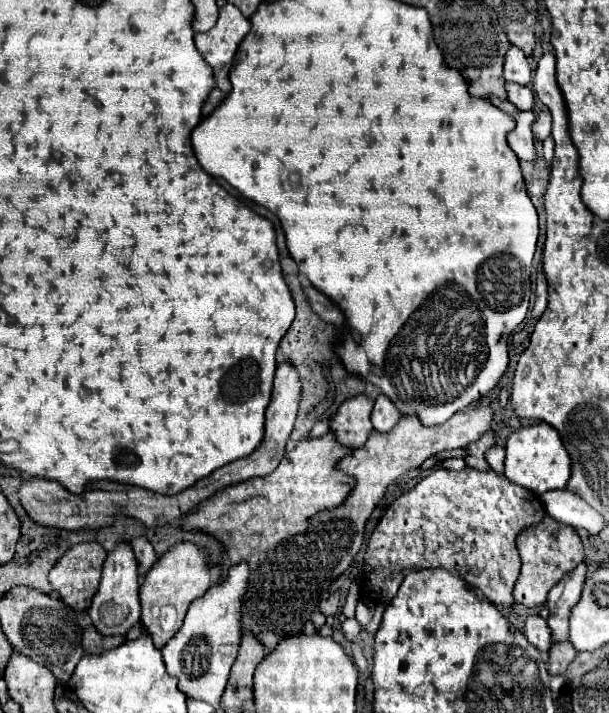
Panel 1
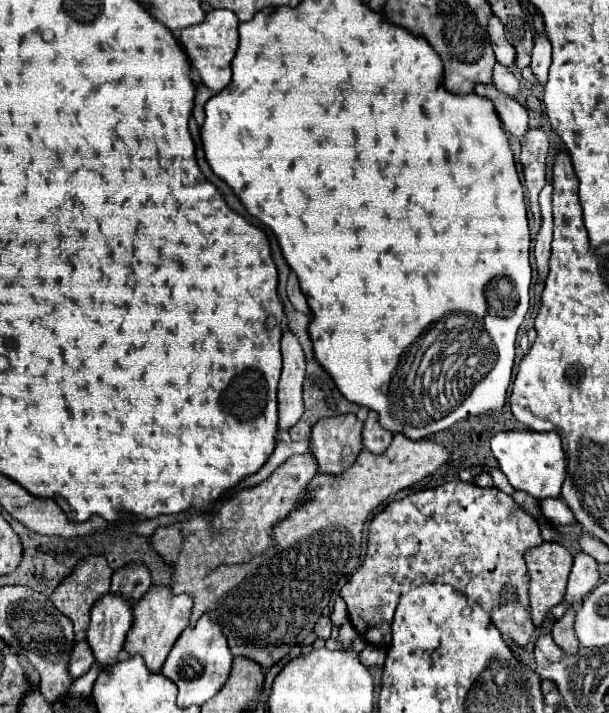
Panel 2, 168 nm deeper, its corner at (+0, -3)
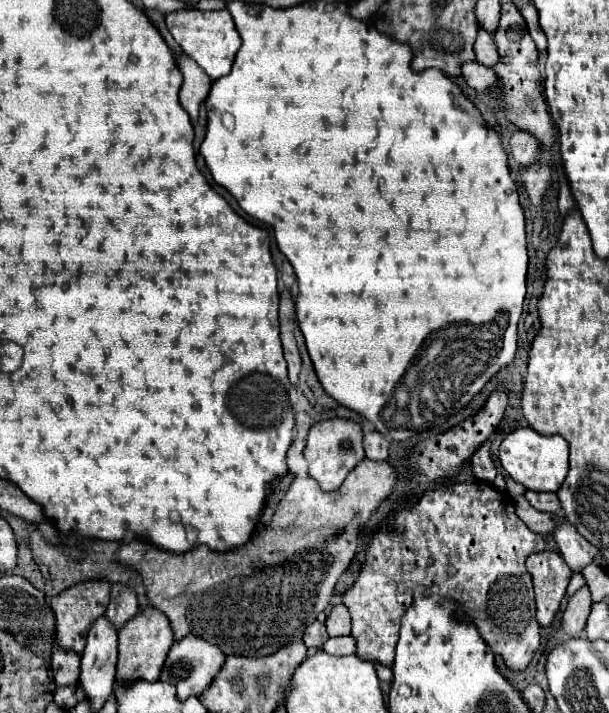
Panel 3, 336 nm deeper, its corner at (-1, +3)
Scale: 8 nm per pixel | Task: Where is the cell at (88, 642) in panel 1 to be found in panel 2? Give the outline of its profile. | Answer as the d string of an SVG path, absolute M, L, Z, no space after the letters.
M87 639L79 641L79 643L75 645L75 649L73 649L71 663L69 663L69 673L71 673L71 677L77 679L77 677L85 675L85 673L91 669L93 663L95 663L95 657L93 657L93 653L91 653L91 647L87 645Z

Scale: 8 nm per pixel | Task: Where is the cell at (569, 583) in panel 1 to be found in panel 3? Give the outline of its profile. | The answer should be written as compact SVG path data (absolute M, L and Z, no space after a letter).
M562 519L554 527L552 537L554 537L554 543L558 545L560 555L564 557L564 561L568 563L568 567L572 571L582 571L582 567L592 563L592 555L588 553L590 551L590 543L568 521Z

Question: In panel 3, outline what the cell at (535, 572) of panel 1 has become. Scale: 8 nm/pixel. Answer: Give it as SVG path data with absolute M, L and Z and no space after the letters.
M556 551L530 555L526 567L534 579L536 619L542 627L548 627L560 609L572 571Z

